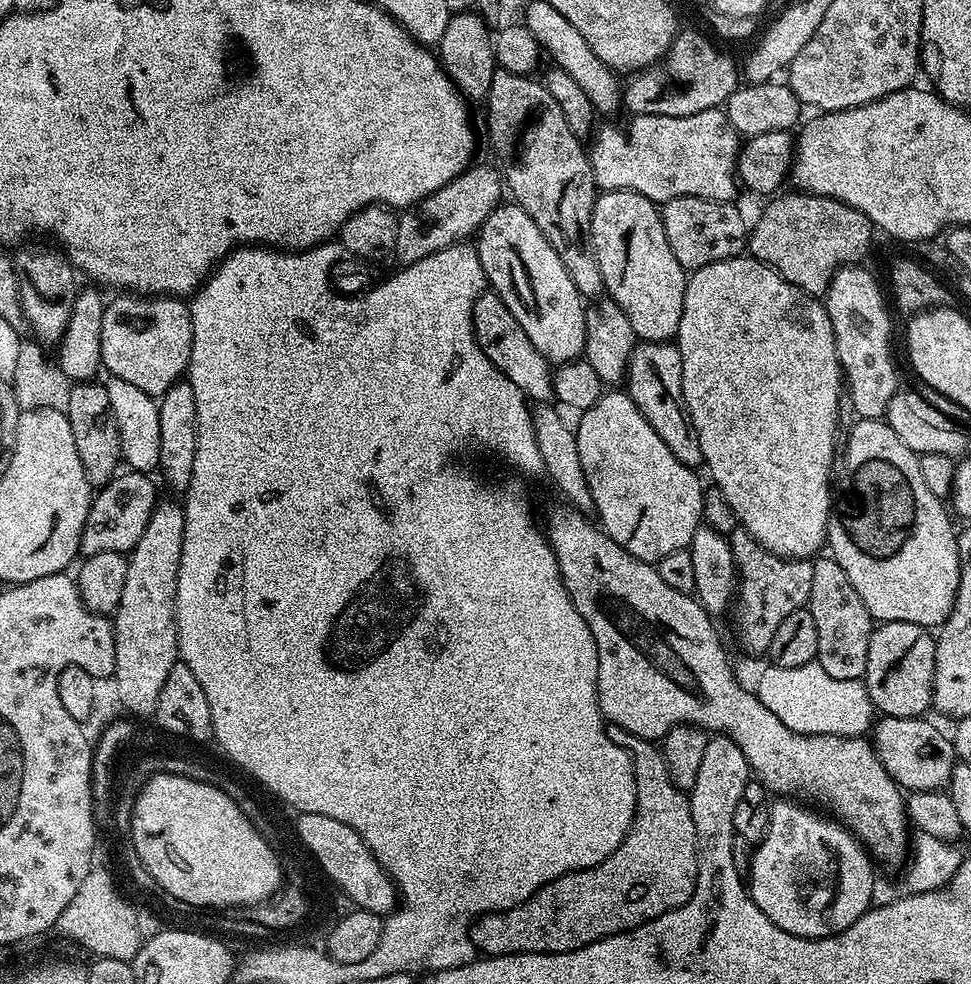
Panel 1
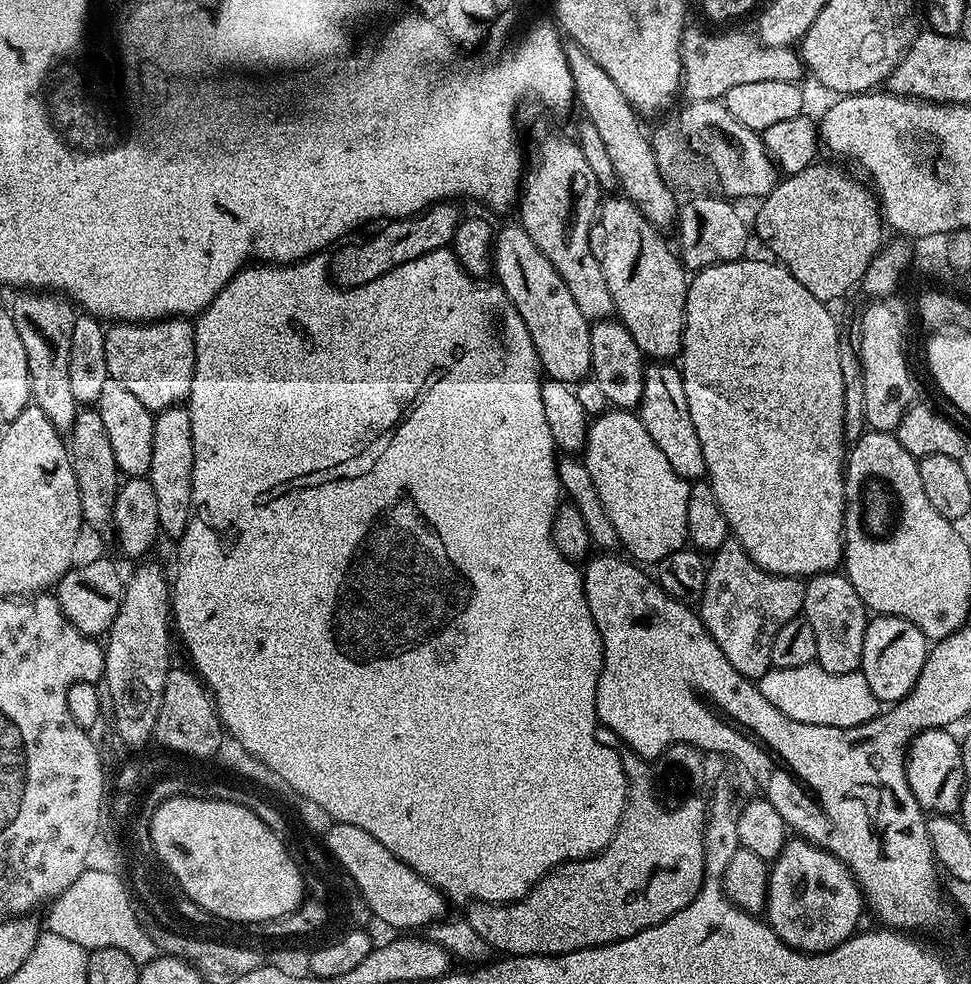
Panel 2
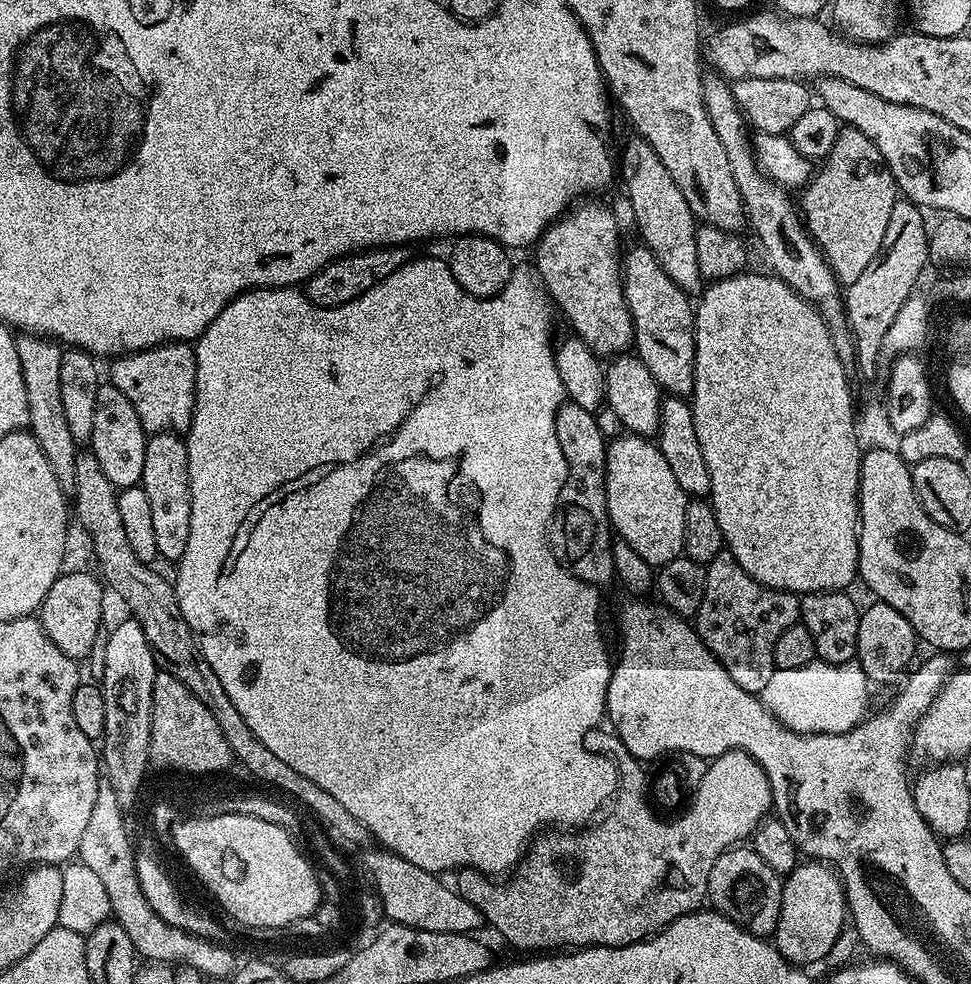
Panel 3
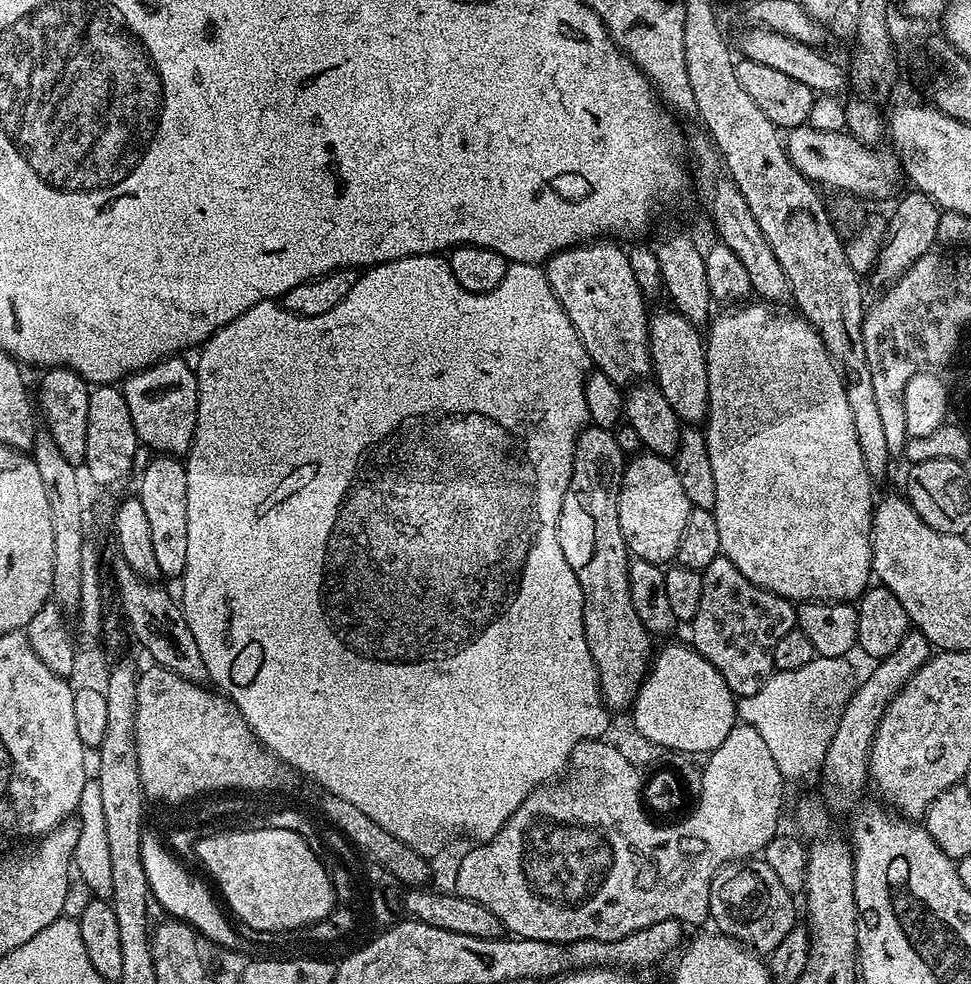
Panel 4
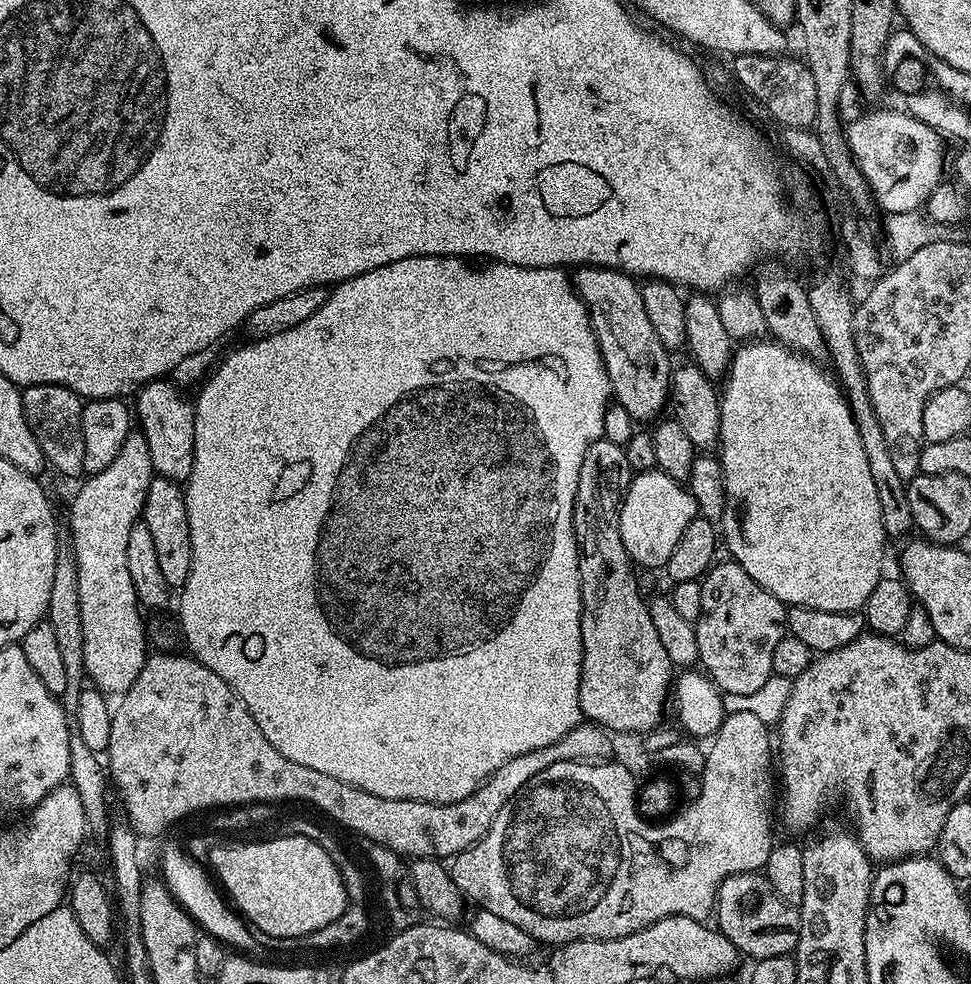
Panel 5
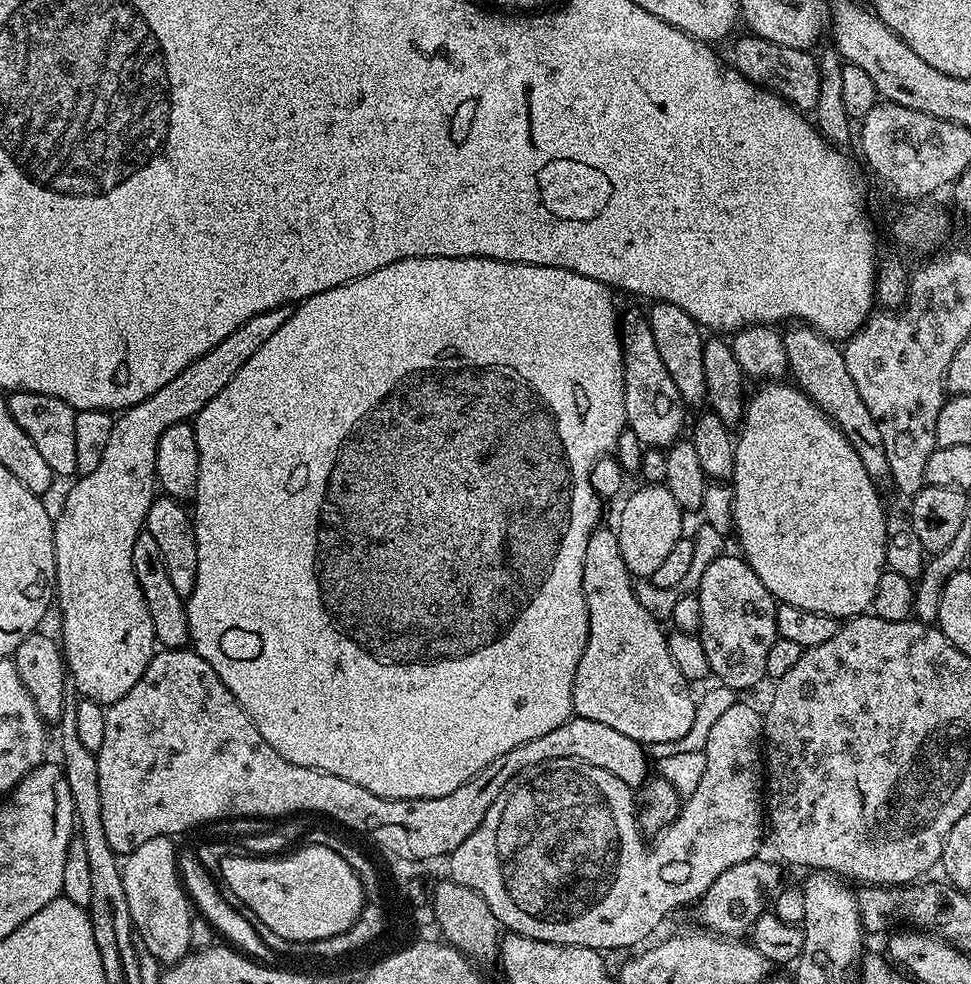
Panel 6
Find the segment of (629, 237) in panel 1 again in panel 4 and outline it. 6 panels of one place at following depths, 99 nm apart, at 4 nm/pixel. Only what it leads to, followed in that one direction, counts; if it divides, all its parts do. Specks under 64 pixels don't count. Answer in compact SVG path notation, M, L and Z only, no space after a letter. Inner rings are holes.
M675 310L668 312L653 311L648 317L648 353L652 359L651 375L656 376L655 387L670 402L674 414L678 414L681 422L688 426L696 426L707 417L708 414L708 367L706 366L706 354L704 353L705 341L702 339L693 325L682 318L682 314Z

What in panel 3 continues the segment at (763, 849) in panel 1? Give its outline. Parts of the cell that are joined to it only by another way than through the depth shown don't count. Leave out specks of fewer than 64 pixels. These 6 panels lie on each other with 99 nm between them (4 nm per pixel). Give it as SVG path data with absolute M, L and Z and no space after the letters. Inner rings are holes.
M800 862L793 872L783 877L781 910L774 933L776 948L790 963L797 966L816 964L828 952L828 940L836 940L844 932L844 920L849 919L848 899L844 897L843 883L835 871L824 862Z

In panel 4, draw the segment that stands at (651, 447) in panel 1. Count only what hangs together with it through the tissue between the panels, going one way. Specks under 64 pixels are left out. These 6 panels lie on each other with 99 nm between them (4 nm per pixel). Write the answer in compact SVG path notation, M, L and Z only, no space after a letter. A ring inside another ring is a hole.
M637 454L625 463L618 498L618 522L622 538L635 559L667 565L676 555L682 530L686 530L686 518L690 518L692 509L671 459Z

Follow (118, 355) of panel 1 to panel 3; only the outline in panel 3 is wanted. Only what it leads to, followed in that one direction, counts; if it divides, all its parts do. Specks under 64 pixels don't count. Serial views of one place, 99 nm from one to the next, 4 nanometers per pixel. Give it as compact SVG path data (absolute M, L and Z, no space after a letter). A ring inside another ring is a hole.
M173 342L160 344L156 348L147 348L141 352L125 352L123 356L115 357L111 364L110 383L118 390L122 390L126 398L130 398L130 406L138 410L138 418L142 422L145 433L187 433L192 425L192 408L196 404L196 353L191 343Z

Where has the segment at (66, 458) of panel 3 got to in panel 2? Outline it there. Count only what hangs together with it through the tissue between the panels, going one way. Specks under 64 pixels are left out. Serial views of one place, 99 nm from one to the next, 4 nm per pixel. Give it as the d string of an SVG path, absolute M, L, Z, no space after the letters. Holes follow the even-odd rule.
M44 294L17 296L20 297L10 304L10 311L14 330L18 330L18 338L22 338L22 350L26 350L28 381L32 391L31 403L38 410L42 410L42 414L46 414L46 418L60 434L71 433L78 411L74 390L70 390L73 307L67 299L49 298Z

